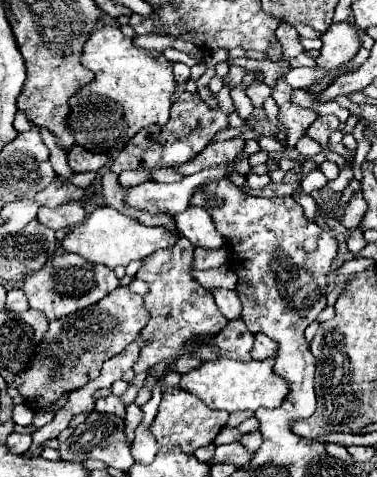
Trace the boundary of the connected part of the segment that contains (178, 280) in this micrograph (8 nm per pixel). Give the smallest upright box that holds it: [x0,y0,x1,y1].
[133,236,227,388]

